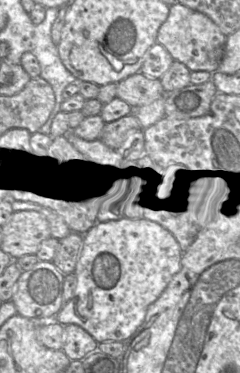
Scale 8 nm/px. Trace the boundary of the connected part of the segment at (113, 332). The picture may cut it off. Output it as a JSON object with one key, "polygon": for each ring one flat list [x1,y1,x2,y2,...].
{"polygon":[[145,214,101,219,84,234,74,270,77,278,74,296,64,303,54,319,62,325,79,325,98,343,127,341,144,322,148,307,161,296,174,275,179,272,183,253,168,227]]}

